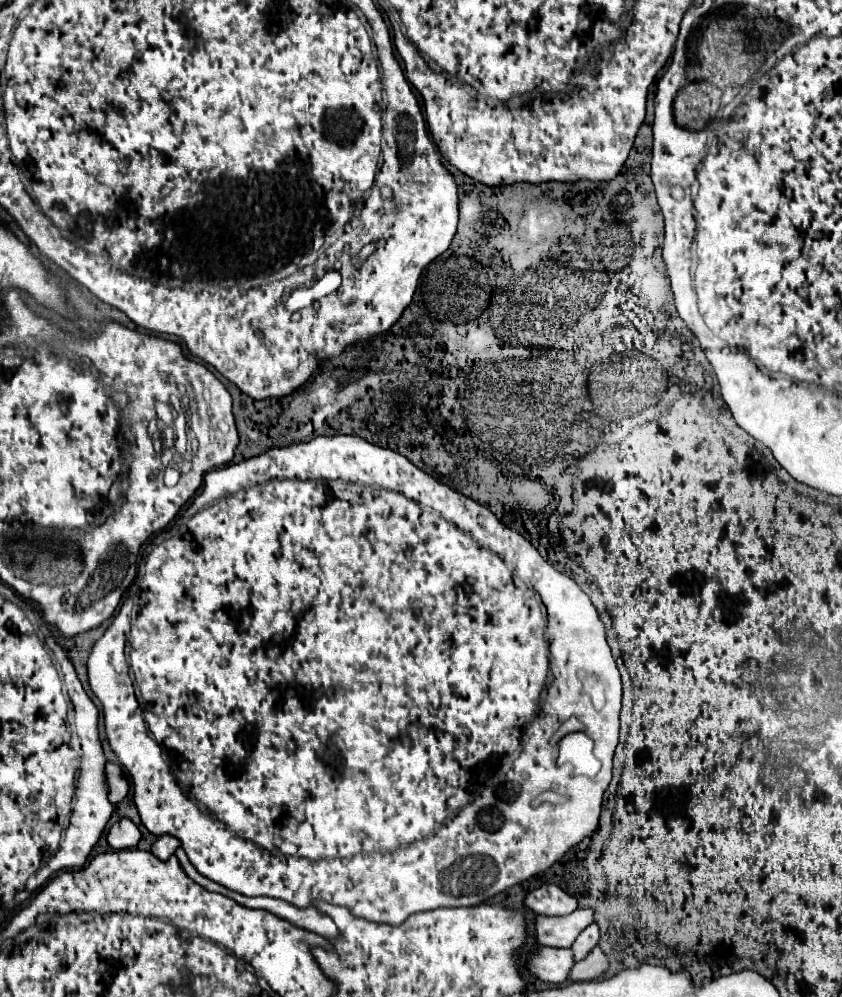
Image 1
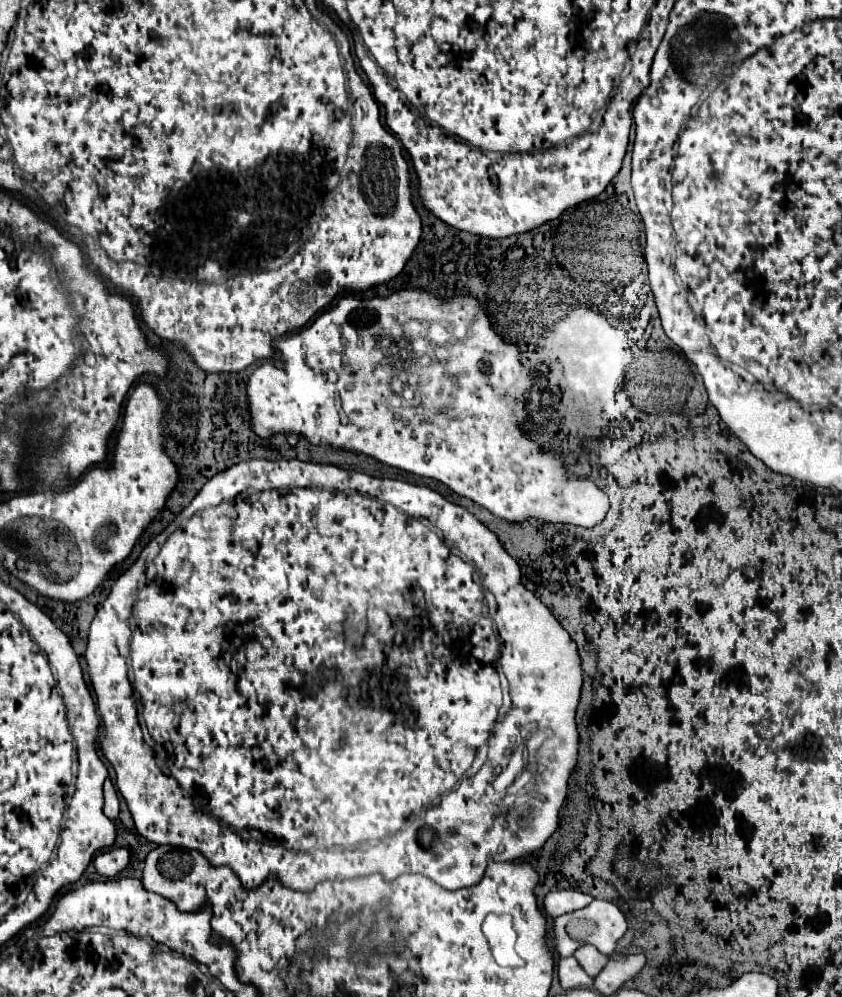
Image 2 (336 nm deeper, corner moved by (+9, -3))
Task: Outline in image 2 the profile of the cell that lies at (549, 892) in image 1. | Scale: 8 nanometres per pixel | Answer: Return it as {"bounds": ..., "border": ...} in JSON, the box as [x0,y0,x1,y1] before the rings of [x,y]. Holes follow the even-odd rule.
{"bounds":[545,891,593,917],"border":[[[551,891],[547,897],[545,897],[545,913],[549,917],[559,917],[563,913],[571,913],[571,911],[577,911],[577,909],[583,909],[585,905],[589,905],[593,901],[591,895],[585,895],[581,891]]]}

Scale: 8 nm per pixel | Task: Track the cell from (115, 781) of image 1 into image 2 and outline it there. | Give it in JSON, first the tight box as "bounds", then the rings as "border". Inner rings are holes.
{"bounds":[103,779,119,819],"border":[[[111,779],[105,781],[103,791],[105,791],[105,807],[103,807],[103,811],[105,811],[105,815],[109,819],[115,819],[117,813],[119,813],[119,799],[117,799],[117,793],[115,793],[115,787],[113,787]]]}

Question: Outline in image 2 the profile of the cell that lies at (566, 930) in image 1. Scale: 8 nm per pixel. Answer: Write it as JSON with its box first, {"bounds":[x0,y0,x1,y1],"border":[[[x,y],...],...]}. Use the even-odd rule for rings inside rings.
{"bounds":[553,899,627,957],"border":[[[595,899],[587,907],[579,909],[579,911],[573,911],[573,913],[567,913],[567,915],[561,915],[553,921],[553,939],[555,939],[553,945],[555,945],[555,951],[561,957],[573,955],[575,949],[579,949],[587,943],[595,945],[603,955],[611,955],[615,951],[617,941],[625,935],[625,931],[627,931],[627,919],[619,911],[619,907],[615,903]]]}

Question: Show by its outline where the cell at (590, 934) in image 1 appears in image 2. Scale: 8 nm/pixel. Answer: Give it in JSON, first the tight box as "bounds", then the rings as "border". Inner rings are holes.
{"bounds":[575,945,607,977],"border":[[[591,945],[579,947],[579,949],[575,951],[575,959],[577,959],[579,965],[585,969],[585,973],[591,975],[591,977],[595,977],[595,975],[603,969],[603,965],[607,963],[607,957],[601,955],[601,953],[597,951],[597,947],[591,947]]]}

